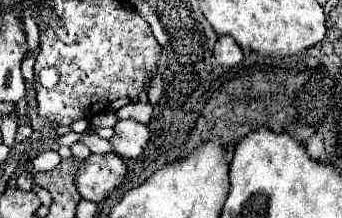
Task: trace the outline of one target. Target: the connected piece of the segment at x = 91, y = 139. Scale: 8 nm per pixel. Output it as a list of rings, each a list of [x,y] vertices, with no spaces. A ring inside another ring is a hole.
[[[86,135],[82,139],[82,143],[88,145],[92,153],[114,153],[114,149],[110,147],[110,143],[106,139],[100,139],[98,135]]]

